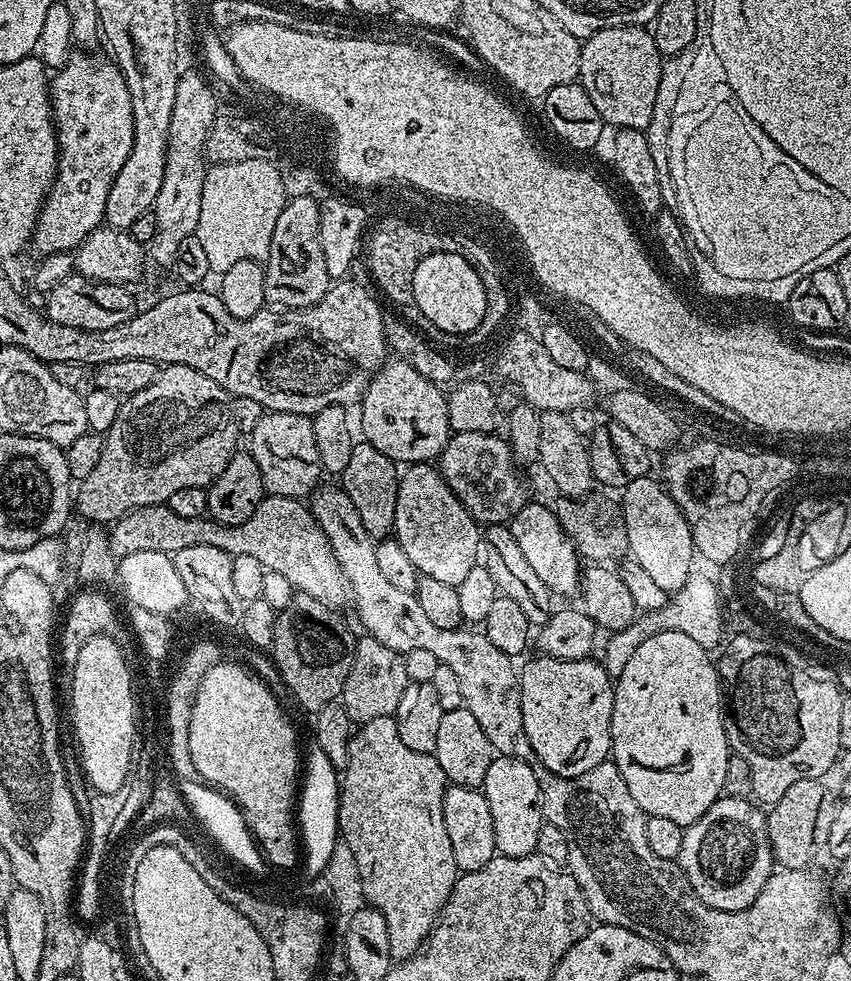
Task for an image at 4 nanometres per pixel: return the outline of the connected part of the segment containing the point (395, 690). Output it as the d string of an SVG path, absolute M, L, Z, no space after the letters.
M364 634L361 637L352 648L350 670L346 674L344 689L338 697L349 721L356 726L374 718L395 717L398 698L402 698L402 690L406 690L410 682L401 653L390 650L390 646L382 646L382 642L372 636Z

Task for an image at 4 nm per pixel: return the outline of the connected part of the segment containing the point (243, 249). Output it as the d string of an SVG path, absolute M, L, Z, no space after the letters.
M237 160L208 168L202 190L202 214L196 237L206 249L212 272L229 272L243 260L260 260L272 249L272 235L284 210L284 180L275 163L266 160Z

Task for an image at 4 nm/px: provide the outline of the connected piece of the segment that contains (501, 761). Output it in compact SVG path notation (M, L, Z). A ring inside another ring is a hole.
M497 755L486 770L482 785L486 802L490 806L490 818L494 818L494 842L502 856L530 856L535 853L538 830L542 823L538 778L526 762L518 762L509 756Z

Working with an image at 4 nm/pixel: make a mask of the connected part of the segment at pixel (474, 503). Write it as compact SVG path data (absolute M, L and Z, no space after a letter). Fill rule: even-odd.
M457 432L448 441L438 457L440 477L450 486L450 490L466 506L468 513L481 526L507 525L525 506L524 484L516 477L518 464L507 439L499 440L499 435L487 432Z

